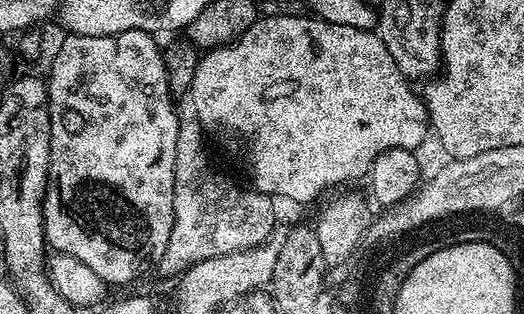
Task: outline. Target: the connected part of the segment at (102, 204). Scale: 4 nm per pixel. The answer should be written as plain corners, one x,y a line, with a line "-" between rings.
129,30
122,32
116,36
76,36
74,34
64,35
64,40
60,42
59,49
55,52
55,61
51,64
51,76
46,77
47,81
47,109
51,115
51,165
49,166
49,174
47,175
47,199
43,202
43,229
47,235
48,245
55,252
64,252
73,258
77,258
77,262
85,262
85,266
89,266
89,270
93,270
97,274
97,278
101,278
109,286
115,284
127,284
130,280
138,278
142,272
147,272
151,267
158,265
165,254
165,246
169,246
169,234
173,234
173,196
175,186
175,155
177,154
177,138
179,137
179,126
181,116
175,113
176,101
171,95
171,87
169,86
169,78
167,77
167,64
163,61
164,49
159,48
159,44
154,35
150,32
142,32
141,30

